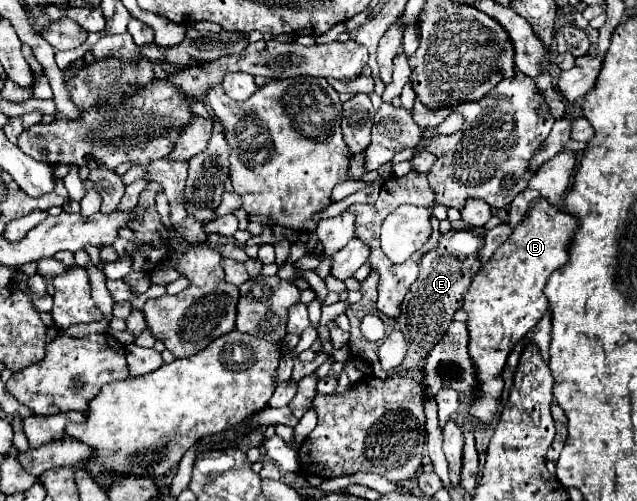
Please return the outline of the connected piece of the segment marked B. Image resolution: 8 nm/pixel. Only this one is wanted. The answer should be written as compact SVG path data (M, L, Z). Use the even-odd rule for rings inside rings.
M559 152L557 156L553 156L553 160L549 160L549 162L545 162L533 176L531 176L531 180L529 180L529 186L511 202L511 208L509 208L509 226L511 228L515 228L513 230L513 234L509 236L509 240L507 242L503 242L501 246L499 246L499 250L491 256L491 260L487 262L487 264L483 264L483 268L481 268L481 272L477 272L477 276L473 276L473 284L469 286L469 292L465 294L465 300L463 300L463 310L467 312L467 330L469 330L469 358L473 358L473 368L475 368L475 372L477 372L477 400L475 402L471 402L471 408L469 408L469 416L471 418L475 418L479 424L491 424L491 420L495 418L495 414L497 414L497 406L499 406L499 398L501 398L501 390L503 390L503 378L501 378L501 370L503 370L503 366L505 366L505 362L507 362L507 356L509 356L509 352L513 350L513 346L519 342L519 340L523 340L525 338L525 334L531 330L531 328L535 328L537 326L537 322L543 318L543 314L547 312L547 298L545 298L545 294L543 294L543 286L545 286L545 282L547 282L547 278L551 276L551 272L555 272L557 268L561 268L567 260L569 260L569 252L567 252L567 248L569 248L569 240L571 240L571 236L573 236L573 232L575 232L575 228L577 228L577 220L573 218L573 216L569 216L569 214L565 214L563 210L559 210L559 208L555 208L555 206L551 206L553 204L553 200L555 200L555 204L563 198L563 194L567 192L567 186L569 186L569 180L571 180L571 174L573 174L573 168L575 168L575 154L573 152ZM535 198L545 198L545 200L539 200L539 202L533 202L533 206L529 208L529 204L531 204L531 200L535 200Z

